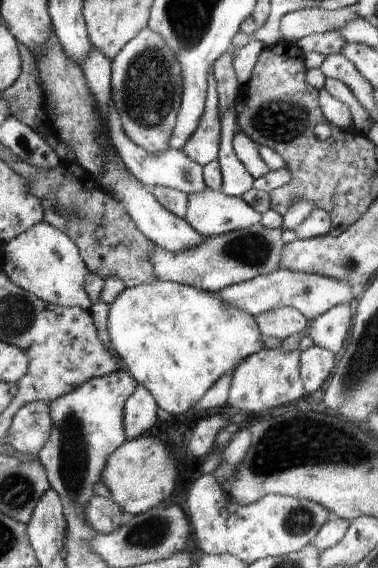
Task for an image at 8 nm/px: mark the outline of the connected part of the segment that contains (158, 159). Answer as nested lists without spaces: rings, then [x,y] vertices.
[[[110,98],[110,116],[108,116],[108,129],[112,144],[116,146],[123,156],[128,169],[135,176],[140,177],[148,186],[162,186],[181,191],[188,196],[209,190],[203,167],[195,161],[190,160],[183,151],[177,149],[167,149],[164,153],[150,153],[147,149],[136,145],[124,133],[120,115],[118,115],[114,98]]]

